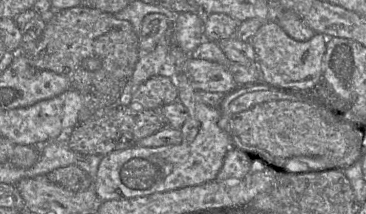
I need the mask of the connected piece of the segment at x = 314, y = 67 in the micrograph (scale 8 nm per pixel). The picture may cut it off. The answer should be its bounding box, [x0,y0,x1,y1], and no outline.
[250,22,327,88]

